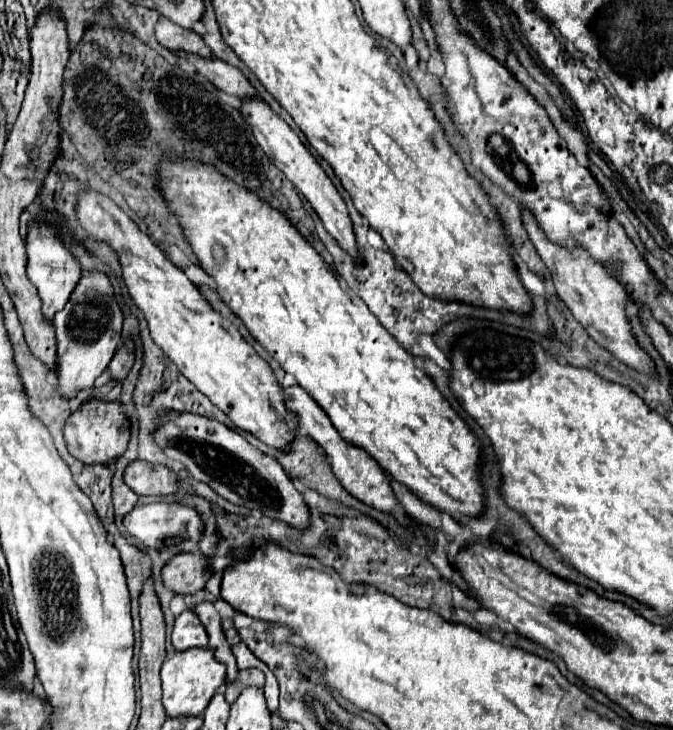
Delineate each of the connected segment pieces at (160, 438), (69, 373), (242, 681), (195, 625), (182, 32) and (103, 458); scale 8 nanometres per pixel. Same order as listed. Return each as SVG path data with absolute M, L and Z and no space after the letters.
M167 411L159 417L159 427L151 437L169 459L183 463L193 479L207 483L223 499L247 509L259 509L265 517L287 521L293 527L307 527L307 505L285 469L273 457L253 447L235 429L203 415Z
M87 271L83 273L79 287L75 287L75 295L67 301L67 307L55 313L53 319L57 333L57 389L65 395L91 391L95 379L107 369L119 337L123 315L113 297L113 287L103 271Z
M247 669L239 673L239 679L235 679L235 683L231 683L231 687L225 687L225 699L229 705L235 703L237 695L247 689L247 687L263 687L265 683L265 675L259 669Z
M185 609L175 619L171 643L173 643L175 651L185 651L185 649L191 649L191 647L207 647L205 627L201 625L199 617L191 609Z
M161 17L155 25L155 37L157 41L167 49L183 49L187 53L195 53L201 57L211 57L209 47L203 43L201 35L197 35L191 29L185 29L167 17Z
M83 401L65 423L65 443L69 453L85 465L107 465L121 457L129 443L129 419L119 403Z

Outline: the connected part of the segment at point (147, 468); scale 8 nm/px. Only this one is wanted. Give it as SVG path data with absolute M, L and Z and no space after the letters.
M139 459L125 469L125 483L137 495L167 495L177 491L177 477L171 469Z

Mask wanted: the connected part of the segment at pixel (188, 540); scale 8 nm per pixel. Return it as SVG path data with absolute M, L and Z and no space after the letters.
M151 503L151 505L137 505L123 517L123 525L129 535L137 537L137 541L149 549L165 551L167 557L175 553L195 551L199 535L203 531L203 523L193 507L181 503Z

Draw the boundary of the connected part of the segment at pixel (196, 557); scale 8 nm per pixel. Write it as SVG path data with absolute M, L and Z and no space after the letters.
M201 551L175 555L167 561L161 569L161 579L165 589L177 595L191 595L205 587L207 579L211 577L209 561Z

